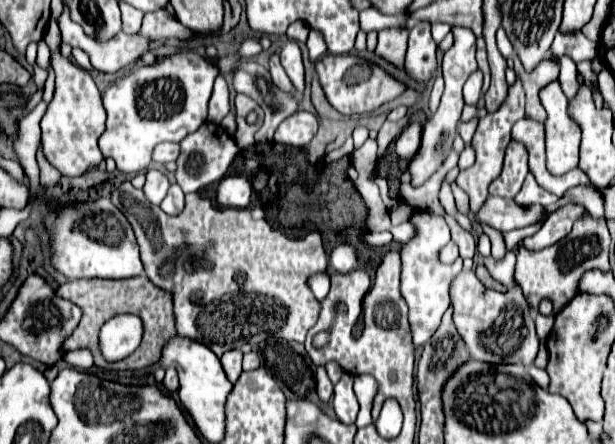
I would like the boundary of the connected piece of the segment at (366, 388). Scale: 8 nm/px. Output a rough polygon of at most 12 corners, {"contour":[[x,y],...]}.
{"contour":[[369,374],[355,376],[361,410],[357,428],[371,424],[377,382]]}

